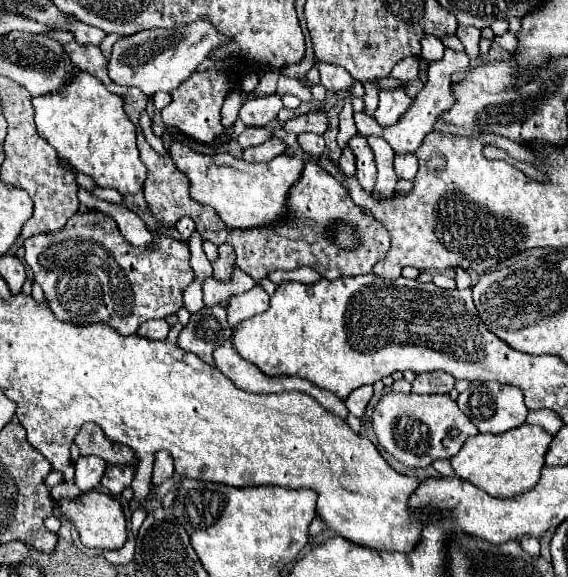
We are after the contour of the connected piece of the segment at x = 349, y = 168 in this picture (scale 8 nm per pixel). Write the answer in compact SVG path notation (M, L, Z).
M344 148L344 150L342 150L342 156L340 156L340 160L338 160L338 166L340 166L340 170L342 170L346 176L354 176L356 164L354 164L354 154L352 154L350 148Z

